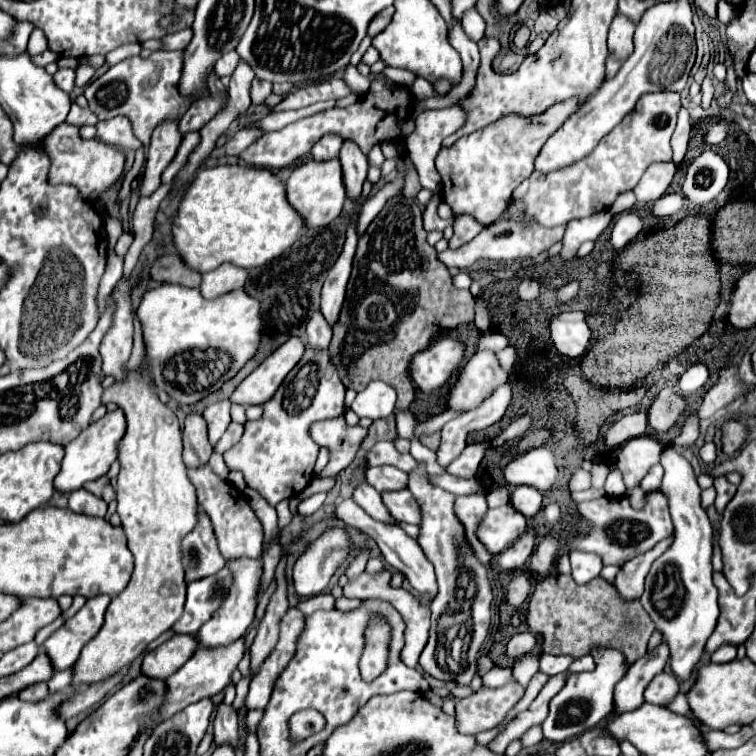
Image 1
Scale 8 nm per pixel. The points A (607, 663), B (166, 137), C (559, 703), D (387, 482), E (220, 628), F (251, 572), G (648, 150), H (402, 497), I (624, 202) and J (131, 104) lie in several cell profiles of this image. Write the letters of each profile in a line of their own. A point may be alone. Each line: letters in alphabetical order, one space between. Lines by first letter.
A C
B
D
E F
G
H
I
J

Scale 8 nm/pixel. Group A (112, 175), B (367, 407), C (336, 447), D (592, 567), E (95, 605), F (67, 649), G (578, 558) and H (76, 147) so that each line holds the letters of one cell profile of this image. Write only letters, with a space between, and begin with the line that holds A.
A H
B
C
D G
E F

